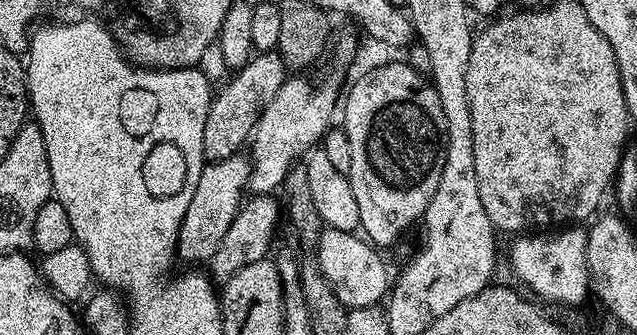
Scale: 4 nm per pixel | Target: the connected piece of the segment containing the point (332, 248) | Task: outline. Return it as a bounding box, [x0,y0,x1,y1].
[316,227,390,308]

